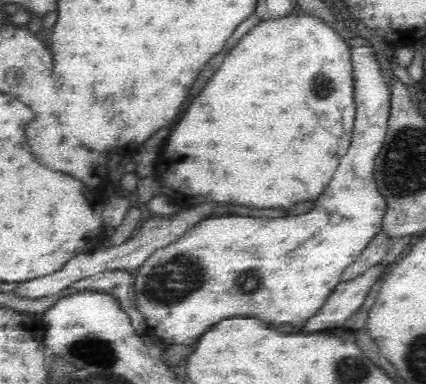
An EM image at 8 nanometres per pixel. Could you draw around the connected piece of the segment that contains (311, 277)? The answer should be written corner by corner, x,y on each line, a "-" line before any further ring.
352,38
347,42
352,53
357,105
353,141
329,187
315,201
313,209
305,215
279,219
215,217
201,221
188,229
178,241
151,254
134,273
135,307
145,317
149,331
165,343
193,345
203,331
229,317
257,317
277,325
301,327
307,319
317,315
321,305
341,283
345,267
357,261
365,246
382,230
387,202
373,179
373,171
377,154
385,143
392,93
368,43
362,38

